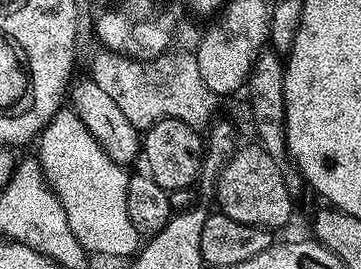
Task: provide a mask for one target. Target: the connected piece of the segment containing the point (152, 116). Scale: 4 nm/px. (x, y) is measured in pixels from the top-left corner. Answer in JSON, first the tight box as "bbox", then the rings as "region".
{"bbox":[89,49,220,132],"region":[[[169,49],[151,60],[135,61],[130,57],[107,50],[99,50],[93,60],[89,77],[98,88],[105,90],[105,93],[112,97],[114,104],[125,114],[126,120],[134,124],[137,130],[143,132],[152,127],[158,120],[170,118],[180,119],[191,127],[205,129],[215,117],[217,102],[220,102],[219,95],[210,91],[202,74],[198,70],[198,62],[193,51]]]}

